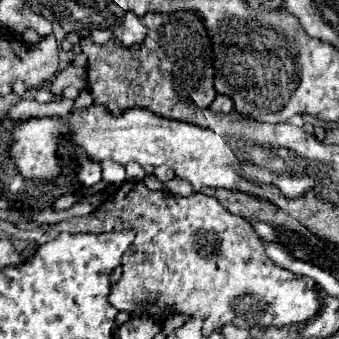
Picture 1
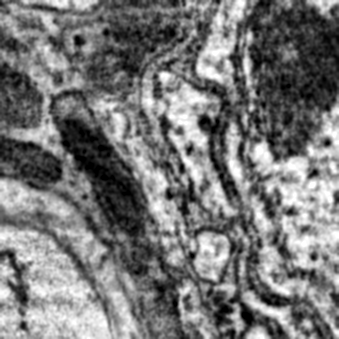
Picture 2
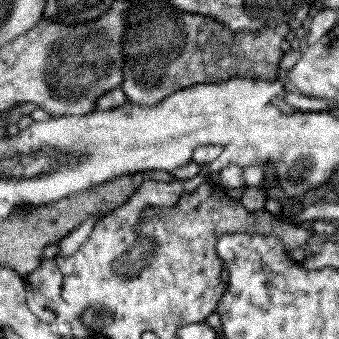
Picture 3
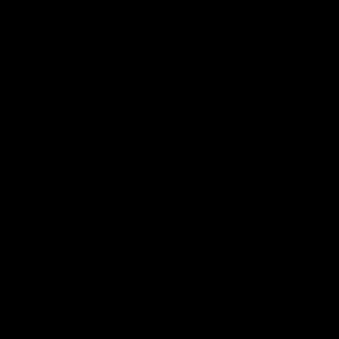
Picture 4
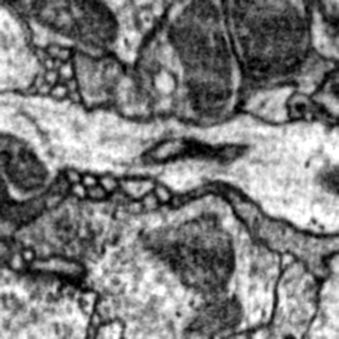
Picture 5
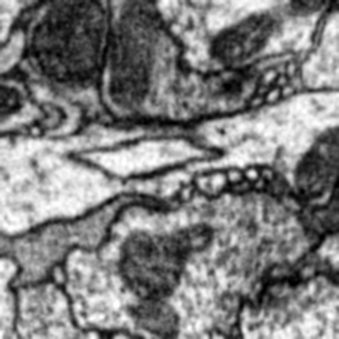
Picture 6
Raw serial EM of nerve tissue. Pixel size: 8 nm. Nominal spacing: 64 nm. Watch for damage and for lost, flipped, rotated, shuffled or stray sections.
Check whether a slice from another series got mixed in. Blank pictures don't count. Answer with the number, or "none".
2

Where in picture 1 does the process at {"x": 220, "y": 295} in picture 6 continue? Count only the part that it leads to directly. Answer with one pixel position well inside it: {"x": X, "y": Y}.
{"x": 193, "y": 254}

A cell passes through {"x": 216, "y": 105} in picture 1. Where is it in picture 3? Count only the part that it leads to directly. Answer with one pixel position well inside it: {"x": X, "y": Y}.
{"x": 114, "y": 98}

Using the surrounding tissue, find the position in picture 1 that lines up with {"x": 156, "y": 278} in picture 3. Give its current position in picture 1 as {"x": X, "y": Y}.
{"x": 177, "y": 273}

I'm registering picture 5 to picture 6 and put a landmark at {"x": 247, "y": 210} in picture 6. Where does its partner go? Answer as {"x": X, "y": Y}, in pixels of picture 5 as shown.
{"x": 93, "y": 217}

